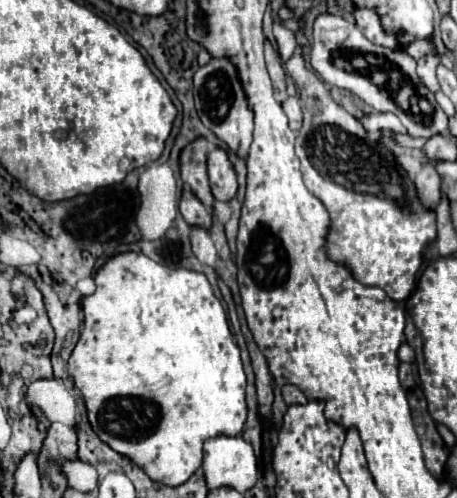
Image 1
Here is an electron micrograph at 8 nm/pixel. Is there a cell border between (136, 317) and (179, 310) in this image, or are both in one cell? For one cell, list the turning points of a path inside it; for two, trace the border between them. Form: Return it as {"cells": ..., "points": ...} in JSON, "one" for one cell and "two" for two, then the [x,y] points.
{"cells":"one","points":[[139,340],[177,322]]}

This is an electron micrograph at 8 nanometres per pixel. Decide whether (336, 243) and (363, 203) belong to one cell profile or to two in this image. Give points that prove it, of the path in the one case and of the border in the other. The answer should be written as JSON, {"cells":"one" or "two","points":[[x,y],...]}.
{"cells":"one","points":[[342,220]]}

